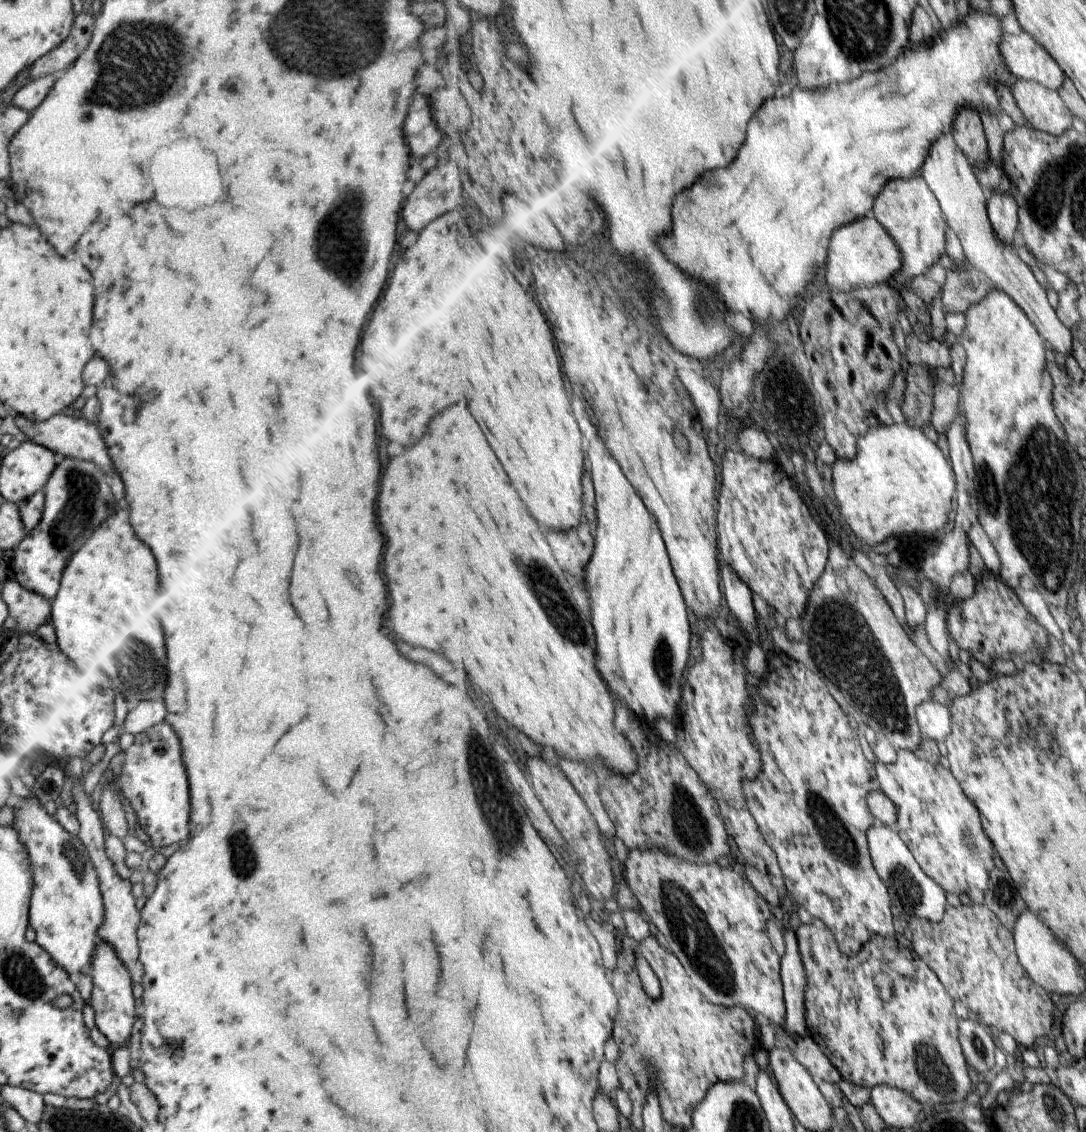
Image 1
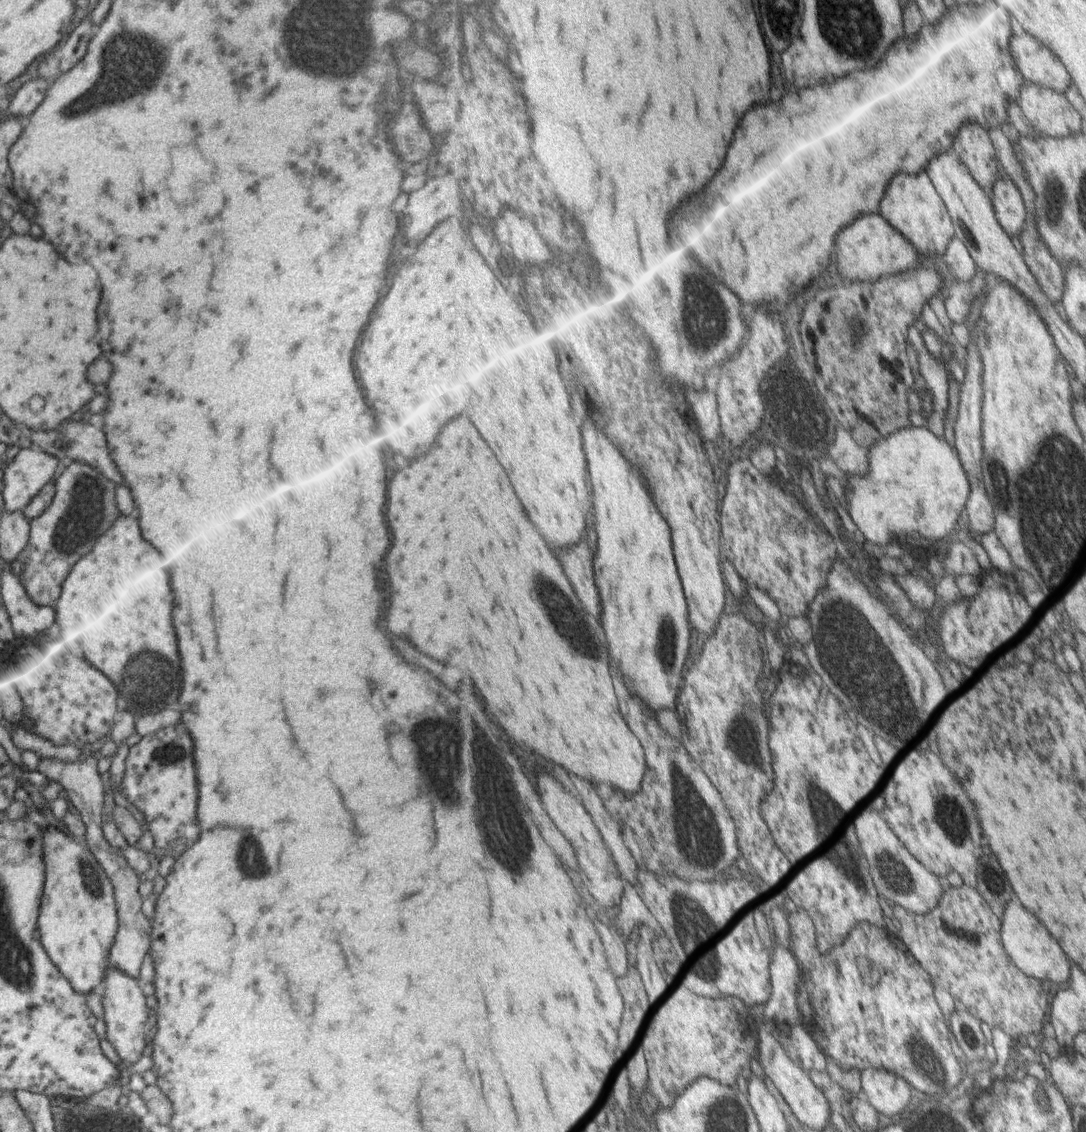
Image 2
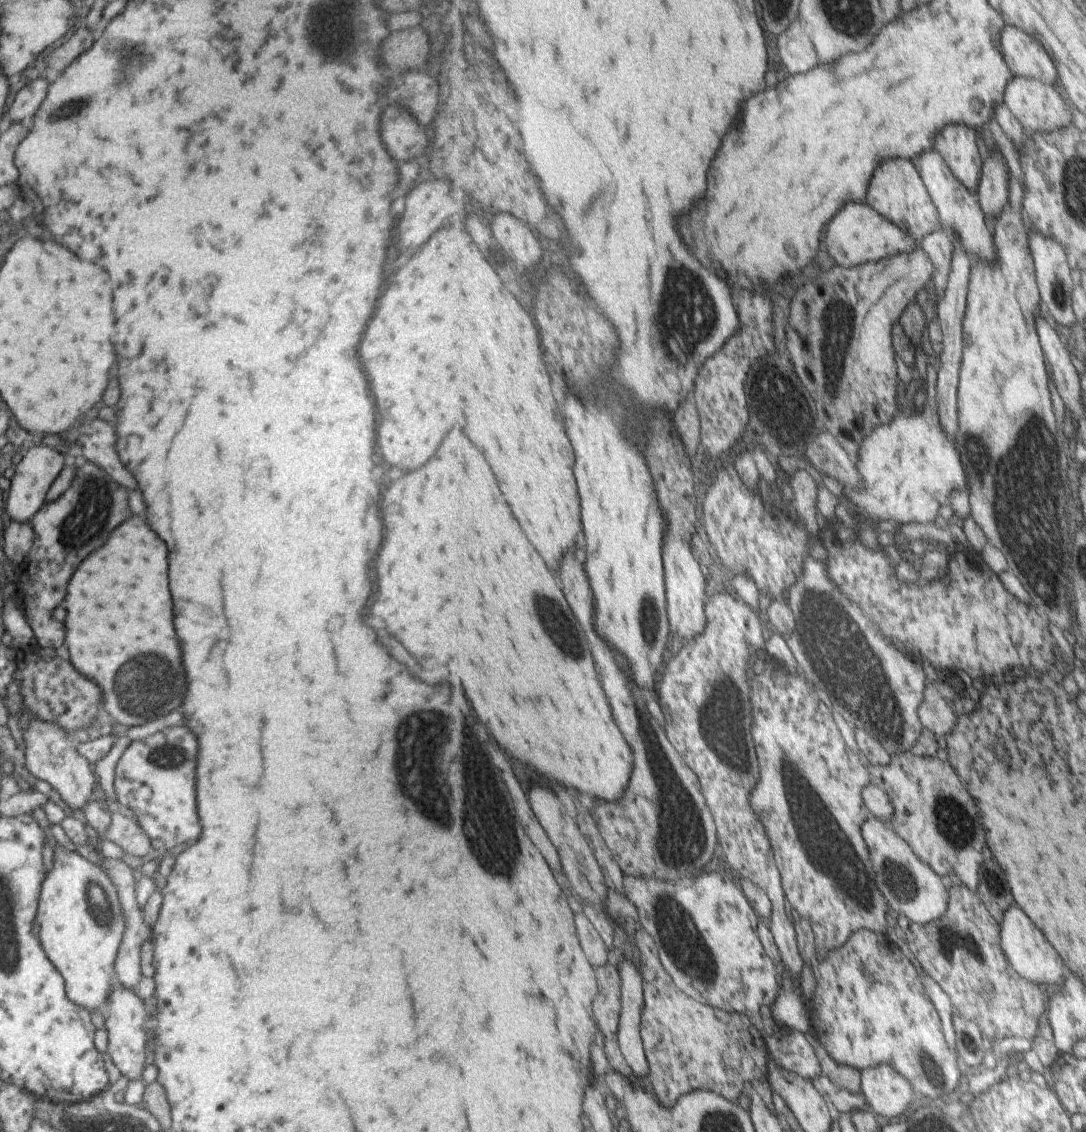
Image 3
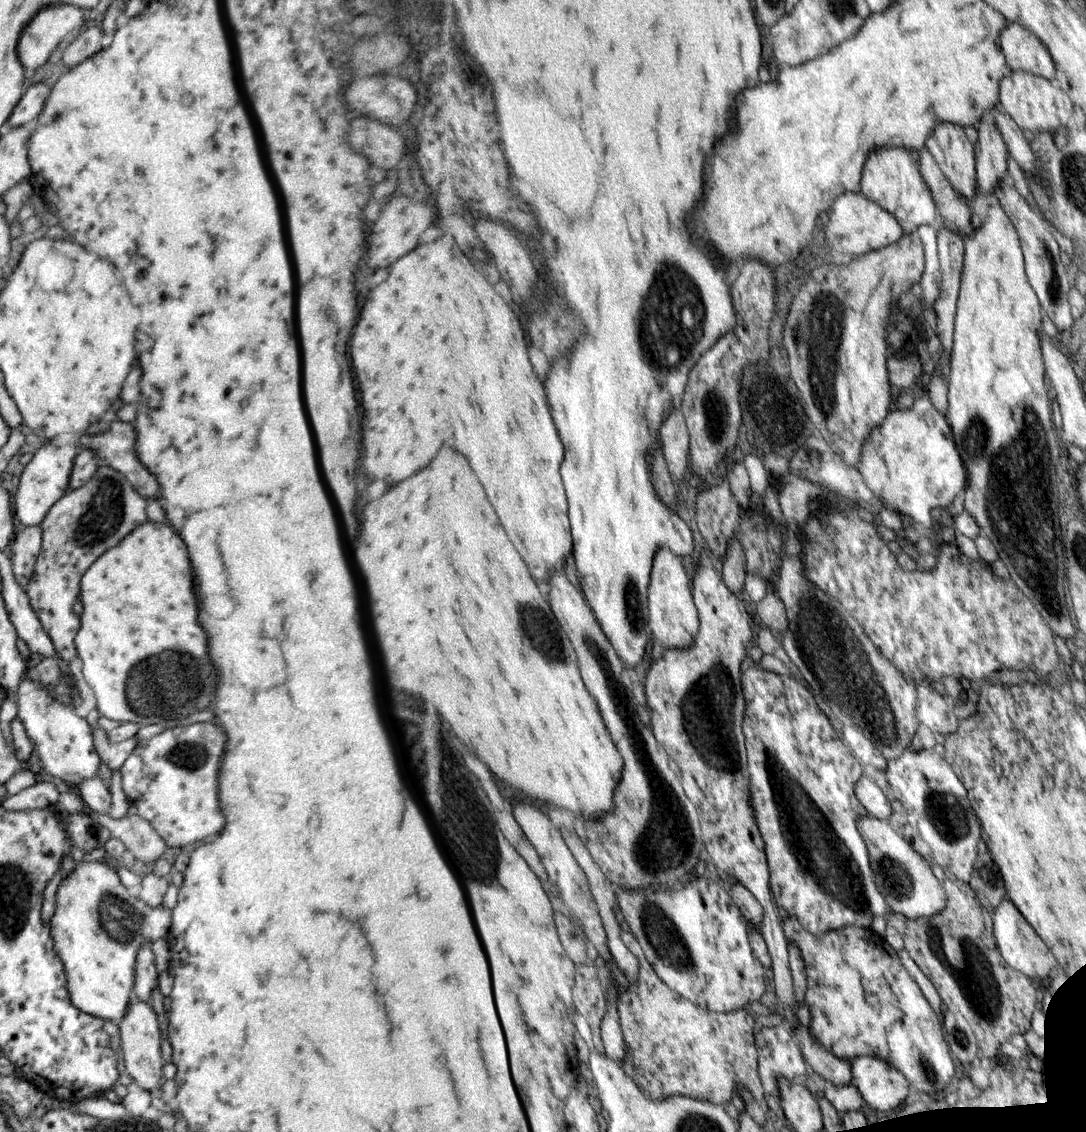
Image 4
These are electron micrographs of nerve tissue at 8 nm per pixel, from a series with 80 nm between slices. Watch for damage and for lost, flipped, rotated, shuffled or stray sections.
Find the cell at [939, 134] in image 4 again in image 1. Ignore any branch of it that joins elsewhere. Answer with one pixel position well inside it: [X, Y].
[969, 128]

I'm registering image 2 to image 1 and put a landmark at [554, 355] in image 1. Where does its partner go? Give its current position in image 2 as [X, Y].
[558, 358]

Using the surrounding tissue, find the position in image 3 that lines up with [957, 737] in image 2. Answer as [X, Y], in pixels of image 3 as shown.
[963, 749]

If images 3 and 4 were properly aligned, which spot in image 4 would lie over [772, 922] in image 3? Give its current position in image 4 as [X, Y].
[764, 924]

